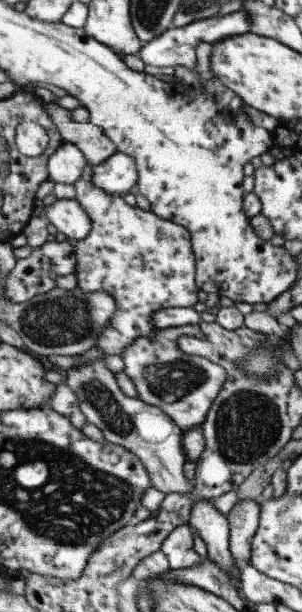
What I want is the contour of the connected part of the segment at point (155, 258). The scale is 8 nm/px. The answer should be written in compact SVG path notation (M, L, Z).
M87 163L83 177L75 183L77 201L87 210L93 221L93 229L85 239L74 242L77 257L76 277L78 284L87 292L105 290L117 298L117 313L111 323L105 325L97 347L109 355L123 355L125 348L139 337L155 336L157 327L153 325L153 314L172 307L192 308L199 303L199 286L196 285L197 258L193 251L193 240L189 229L158 217L153 211L141 209L127 203L124 196L105 193L93 185L95 166Z

